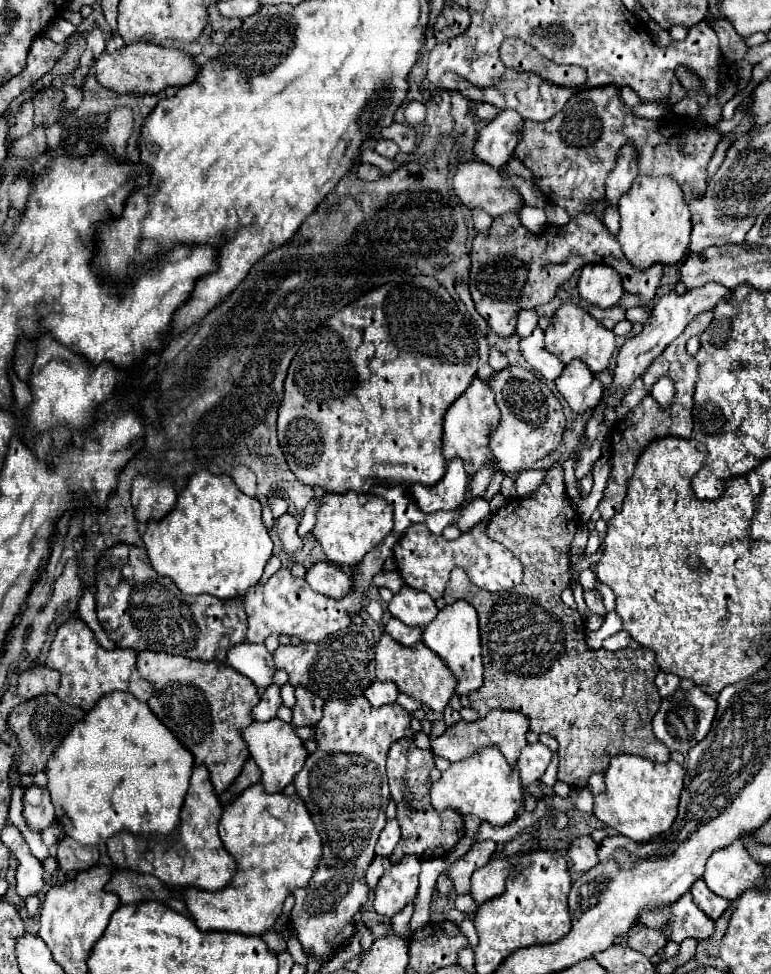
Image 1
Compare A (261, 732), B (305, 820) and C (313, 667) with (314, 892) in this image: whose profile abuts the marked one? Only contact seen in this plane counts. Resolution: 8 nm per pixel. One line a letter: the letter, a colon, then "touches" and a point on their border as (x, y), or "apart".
A: touches (301, 769)
B: touches (318, 835)
C: touches (342, 698)

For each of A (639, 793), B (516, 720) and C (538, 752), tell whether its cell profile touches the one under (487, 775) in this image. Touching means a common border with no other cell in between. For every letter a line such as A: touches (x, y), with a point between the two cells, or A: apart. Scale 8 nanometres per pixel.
A: apart
B: touches (487, 747)
C: touches (518, 776)

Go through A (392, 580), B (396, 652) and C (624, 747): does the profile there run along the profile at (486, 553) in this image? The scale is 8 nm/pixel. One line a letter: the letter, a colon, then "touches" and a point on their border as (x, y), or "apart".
A: touches (400, 576)
B: apart
C: touches (481, 587)

